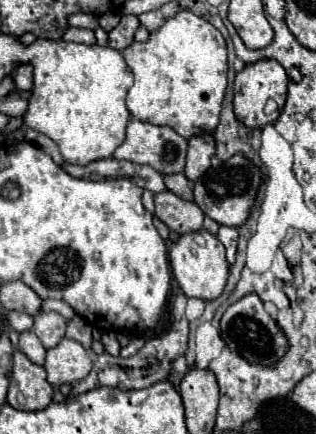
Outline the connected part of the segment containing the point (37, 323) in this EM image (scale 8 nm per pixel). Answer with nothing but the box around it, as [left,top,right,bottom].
[32,311,66,349]

